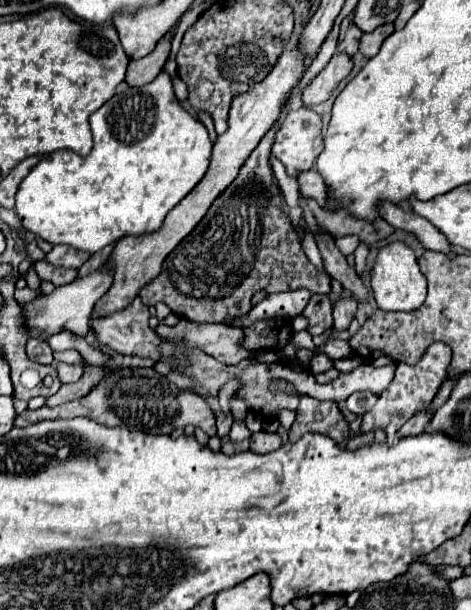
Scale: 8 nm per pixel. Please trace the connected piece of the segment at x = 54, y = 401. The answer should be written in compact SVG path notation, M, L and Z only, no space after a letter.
M82 374L82 378L80 378L78 382L74 382L74 384L64 384L52 398L46 400L46 404L48 404L48 406L58 406L58 404L62 404L62 402L80 400L80 398L84 398L96 384L98 384L98 382L84 382L84 374Z

